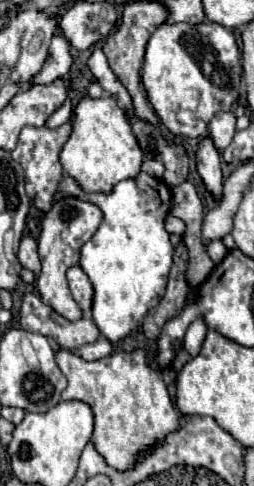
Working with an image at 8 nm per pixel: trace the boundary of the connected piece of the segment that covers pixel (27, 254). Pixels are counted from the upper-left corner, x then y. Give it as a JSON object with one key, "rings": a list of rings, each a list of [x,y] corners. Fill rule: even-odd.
{"rings":[[[31,234],[23,236],[23,240],[19,244],[19,250],[17,250],[17,258],[19,258],[23,268],[29,268],[35,274],[39,274],[41,262],[39,262],[39,254],[37,254],[37,240]]]}

